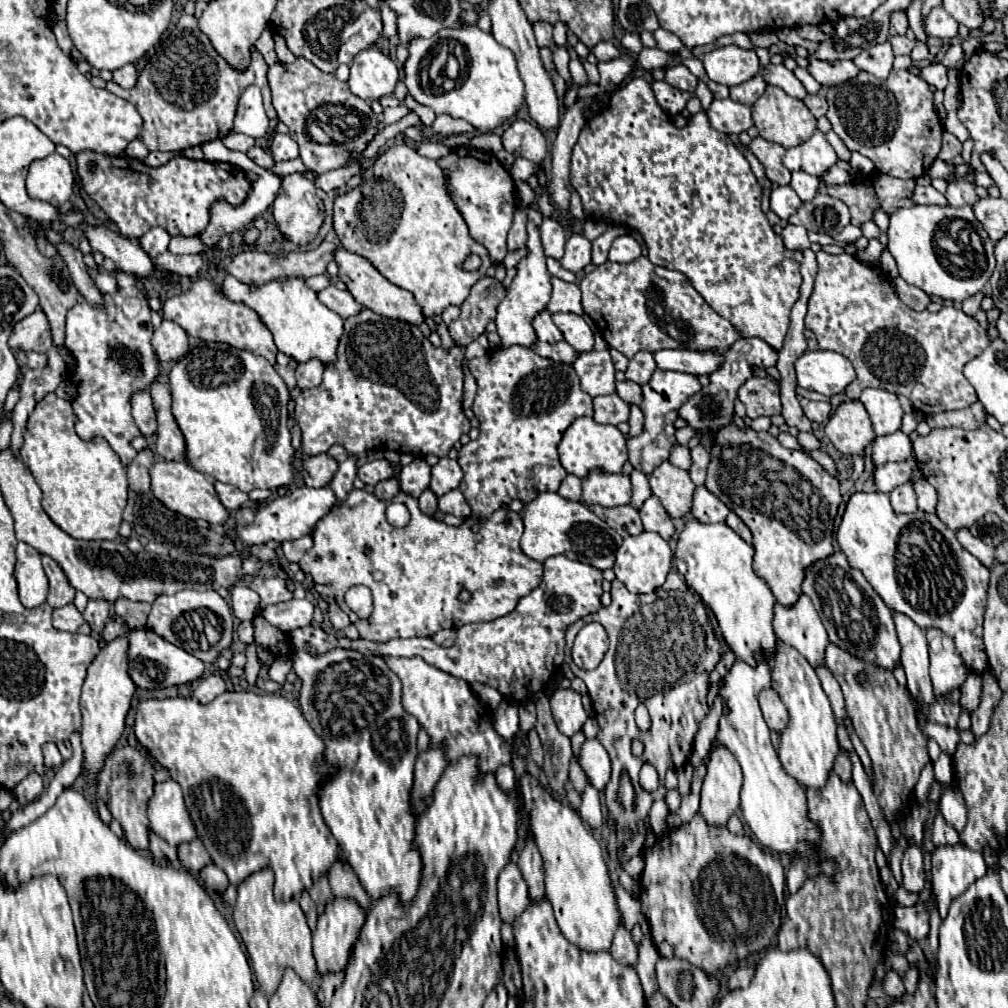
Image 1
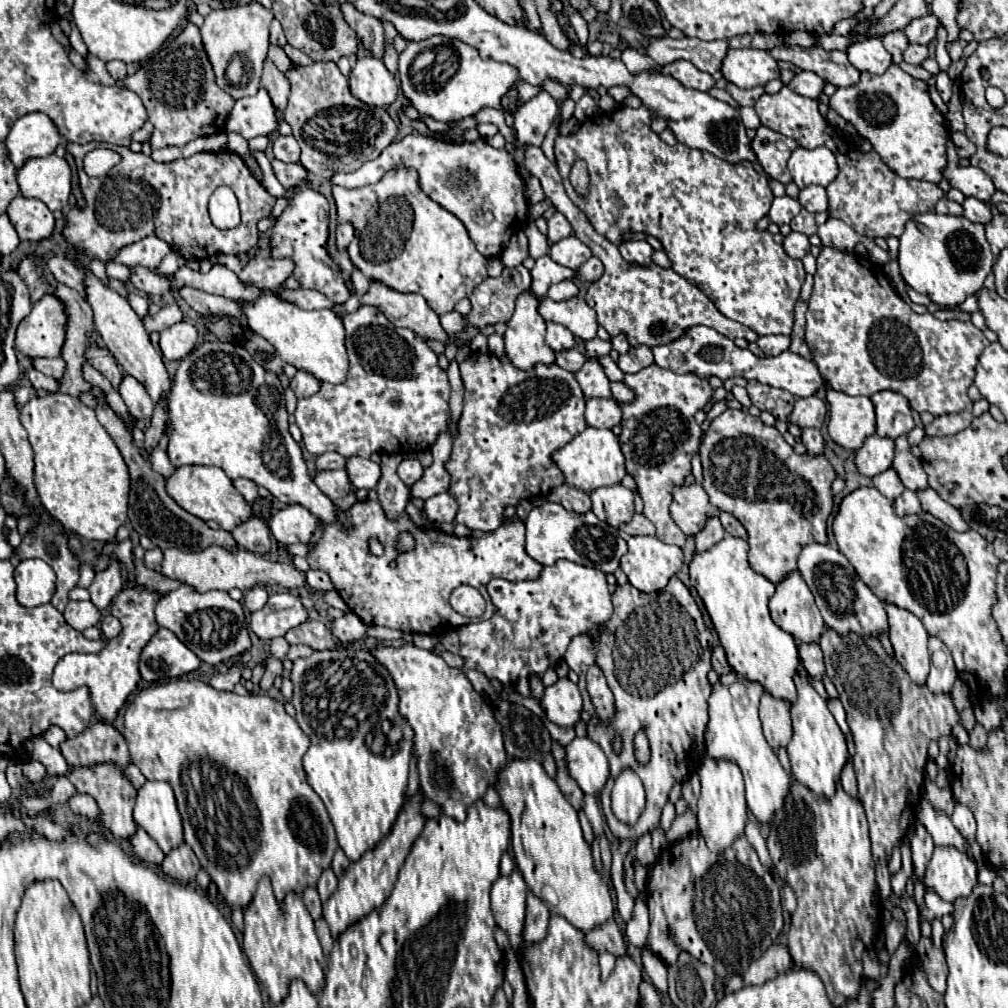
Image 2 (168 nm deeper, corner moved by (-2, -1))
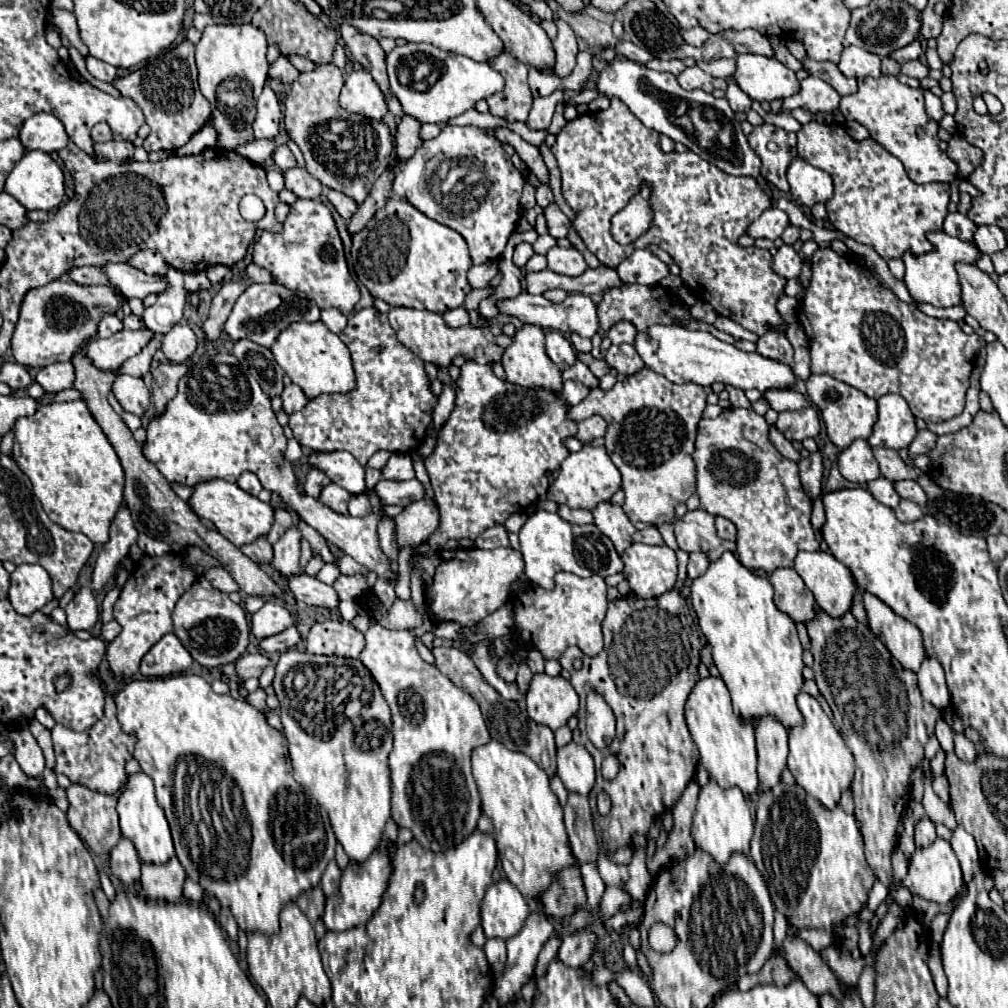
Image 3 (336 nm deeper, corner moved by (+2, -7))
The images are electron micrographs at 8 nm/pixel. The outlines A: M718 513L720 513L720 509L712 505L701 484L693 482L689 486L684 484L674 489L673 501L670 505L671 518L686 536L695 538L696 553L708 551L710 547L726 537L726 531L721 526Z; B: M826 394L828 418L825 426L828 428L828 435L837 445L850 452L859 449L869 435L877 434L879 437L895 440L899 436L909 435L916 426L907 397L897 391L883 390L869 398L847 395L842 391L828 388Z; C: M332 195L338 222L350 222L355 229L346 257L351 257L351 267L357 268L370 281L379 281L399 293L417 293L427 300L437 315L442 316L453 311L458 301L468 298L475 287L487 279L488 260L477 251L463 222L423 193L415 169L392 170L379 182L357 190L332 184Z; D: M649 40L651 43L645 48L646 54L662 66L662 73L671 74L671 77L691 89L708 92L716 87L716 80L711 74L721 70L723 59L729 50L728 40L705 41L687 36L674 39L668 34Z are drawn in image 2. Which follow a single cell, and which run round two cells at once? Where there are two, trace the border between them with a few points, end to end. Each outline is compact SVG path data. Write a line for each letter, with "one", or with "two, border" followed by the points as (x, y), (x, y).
A: two, border (717, 516), (713, 516), (695, 537)
B: two, border (870, 398), (875, 413), (876, 433)
C: one
D: two, border (662, 66), (673, 60), (683, 59), (688, 60), (700, 70), (710, 74)

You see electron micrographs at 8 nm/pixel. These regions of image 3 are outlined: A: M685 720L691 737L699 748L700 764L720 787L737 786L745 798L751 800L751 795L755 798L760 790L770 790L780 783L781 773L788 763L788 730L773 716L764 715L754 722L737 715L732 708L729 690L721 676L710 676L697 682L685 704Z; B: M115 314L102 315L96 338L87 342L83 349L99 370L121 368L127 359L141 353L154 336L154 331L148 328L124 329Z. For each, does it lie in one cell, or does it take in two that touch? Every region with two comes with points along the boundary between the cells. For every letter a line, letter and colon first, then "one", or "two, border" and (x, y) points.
A: two, border (754, 722), (754, 739), (757, 753), (756, 770), (760, 789)
B: two, border (123, 329), (107, 337), (96, 338)

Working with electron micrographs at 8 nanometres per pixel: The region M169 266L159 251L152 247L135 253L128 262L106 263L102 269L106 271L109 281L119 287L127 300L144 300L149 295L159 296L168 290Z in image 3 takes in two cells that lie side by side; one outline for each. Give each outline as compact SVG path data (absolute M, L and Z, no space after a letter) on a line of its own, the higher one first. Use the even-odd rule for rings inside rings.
M154 247L140 250L135 255L132 255L128 262L129 265L143 271L146 275L167 274L167 269L170 266Z
M129 262L106 263L102 266L109 281L119 287L126 299L144 300L149 295L161 295L168 290L167 274L146 275L143 271L129 265Z

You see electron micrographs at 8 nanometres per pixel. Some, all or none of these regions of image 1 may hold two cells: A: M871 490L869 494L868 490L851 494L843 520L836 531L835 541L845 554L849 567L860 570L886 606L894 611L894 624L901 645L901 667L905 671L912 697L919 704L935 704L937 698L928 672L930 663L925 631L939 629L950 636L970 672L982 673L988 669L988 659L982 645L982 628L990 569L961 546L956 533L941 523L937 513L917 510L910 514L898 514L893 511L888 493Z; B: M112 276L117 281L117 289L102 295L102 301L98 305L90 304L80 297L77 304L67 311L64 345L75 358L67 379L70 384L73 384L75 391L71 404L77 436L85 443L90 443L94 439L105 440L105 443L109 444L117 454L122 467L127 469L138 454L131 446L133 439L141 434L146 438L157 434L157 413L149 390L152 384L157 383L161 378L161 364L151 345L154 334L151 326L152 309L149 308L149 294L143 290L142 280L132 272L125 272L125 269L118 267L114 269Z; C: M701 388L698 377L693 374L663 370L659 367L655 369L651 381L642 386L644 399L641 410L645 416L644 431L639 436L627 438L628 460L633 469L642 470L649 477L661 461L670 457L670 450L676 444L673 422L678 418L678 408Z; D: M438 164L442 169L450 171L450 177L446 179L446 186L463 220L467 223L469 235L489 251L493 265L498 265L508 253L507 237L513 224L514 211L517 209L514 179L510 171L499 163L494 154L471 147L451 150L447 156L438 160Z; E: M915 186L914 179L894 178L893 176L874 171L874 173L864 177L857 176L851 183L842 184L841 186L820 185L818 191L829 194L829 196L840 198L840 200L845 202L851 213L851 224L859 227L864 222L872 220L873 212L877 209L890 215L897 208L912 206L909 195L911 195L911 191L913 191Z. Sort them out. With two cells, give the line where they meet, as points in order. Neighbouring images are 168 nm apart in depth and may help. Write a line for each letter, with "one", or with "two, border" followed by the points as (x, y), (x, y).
A: two, border (894, 613), (899, 612), (908, 615), (924, 631)
B: two, border (148, 392), (137, 391), (130, 399), (131, 415), (141, 433)
C: one
D: one
E: one

